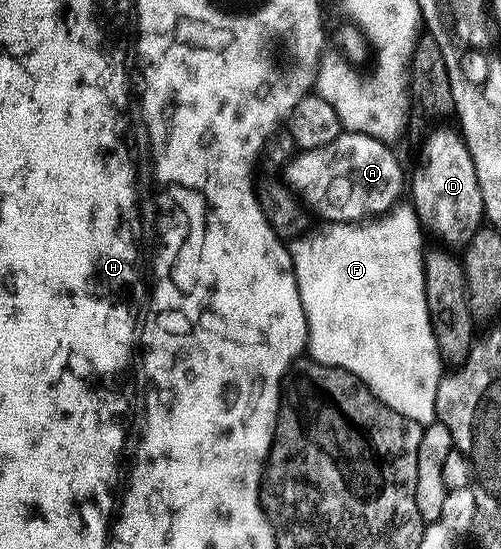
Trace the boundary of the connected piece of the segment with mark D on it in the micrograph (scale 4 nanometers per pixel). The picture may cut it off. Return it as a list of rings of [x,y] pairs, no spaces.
[[[434,128],[422,144],[422,168],[414,172],[414,196],[426,219],[434,220],[442,235],[461,245],[468,241],[484,220],[482,191],[476,178],[476,166],[465,140],[450,128]]]

